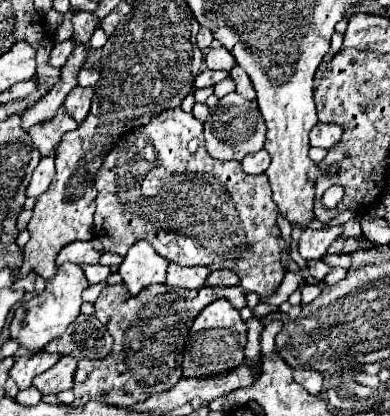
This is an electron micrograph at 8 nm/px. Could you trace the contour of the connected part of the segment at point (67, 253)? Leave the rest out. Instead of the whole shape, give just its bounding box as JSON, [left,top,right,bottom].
[56,241,100,265]

